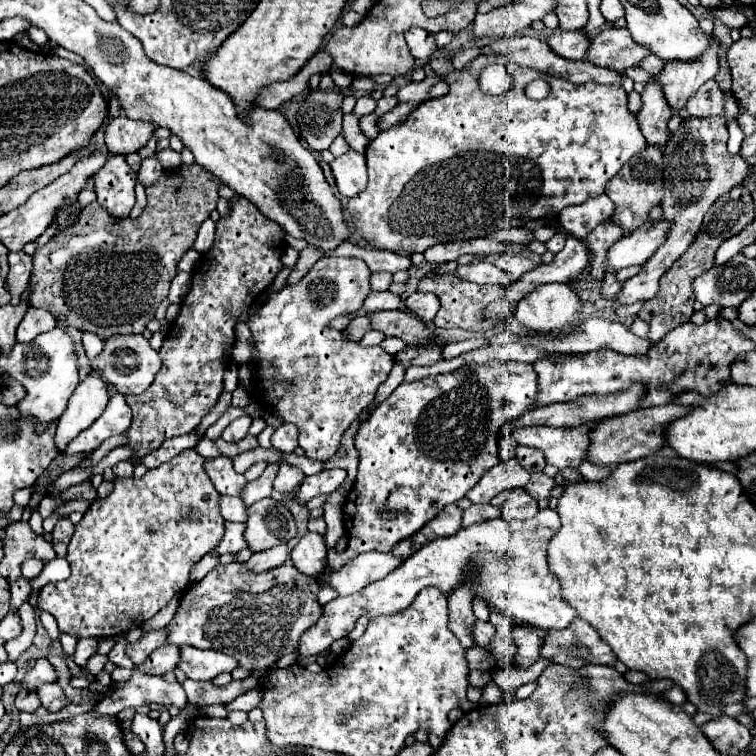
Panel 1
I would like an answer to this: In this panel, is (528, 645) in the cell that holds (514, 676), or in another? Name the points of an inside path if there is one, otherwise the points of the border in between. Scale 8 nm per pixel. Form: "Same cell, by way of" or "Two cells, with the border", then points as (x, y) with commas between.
Two cells, with the border (515, 664), (518, 667), (521, 667), (522, 669), (527, 669), (530, 666), (532, 666), (540, 657)

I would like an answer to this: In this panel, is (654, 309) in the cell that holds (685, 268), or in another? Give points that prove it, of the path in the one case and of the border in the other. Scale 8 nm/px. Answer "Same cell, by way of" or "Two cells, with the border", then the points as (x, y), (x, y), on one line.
Same cell, by way of (655, 307)

